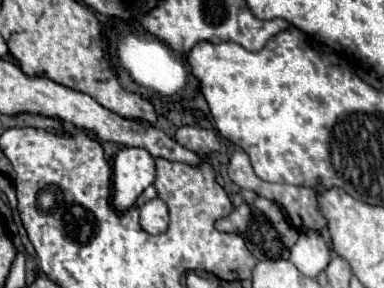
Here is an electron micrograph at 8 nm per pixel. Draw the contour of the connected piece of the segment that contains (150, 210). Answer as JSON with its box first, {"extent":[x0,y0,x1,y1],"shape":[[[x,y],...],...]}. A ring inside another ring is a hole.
{"extent":[139,197,169,235],"shape":[[[157,197],[157,199],[151,199],[147,201],[141,209],[139,209],[139,219],[141,219],[141,227],[151,233],[151,235],[157,235],[157,233],[163,233],[169,225],[169,211],[167,211],[167,205]]]}

